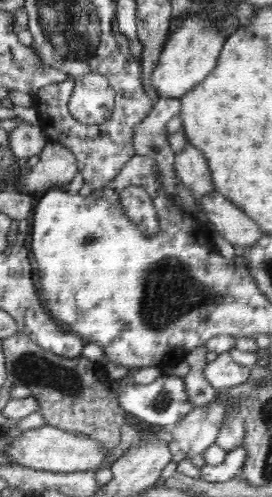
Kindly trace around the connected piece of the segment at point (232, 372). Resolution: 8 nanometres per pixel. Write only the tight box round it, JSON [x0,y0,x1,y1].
[204,352,250,389]

